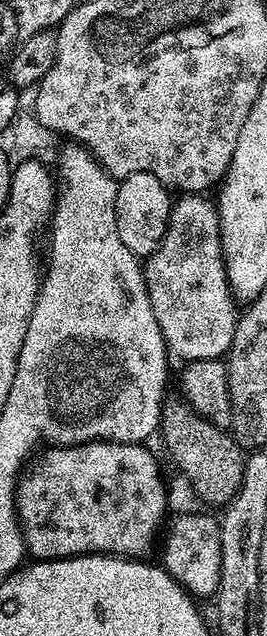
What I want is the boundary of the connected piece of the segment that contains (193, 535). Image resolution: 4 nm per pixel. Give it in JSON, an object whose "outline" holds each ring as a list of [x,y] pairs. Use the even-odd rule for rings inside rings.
{"outline":[[[215,514],[213,516],[174,515],[167,520],[166,530],[162,535],[164,570],[171,573],[177,583],[197,600],[203,601],[207,595],[208,598],[215,596],[222,573],[222,537],[217,516]]]}

